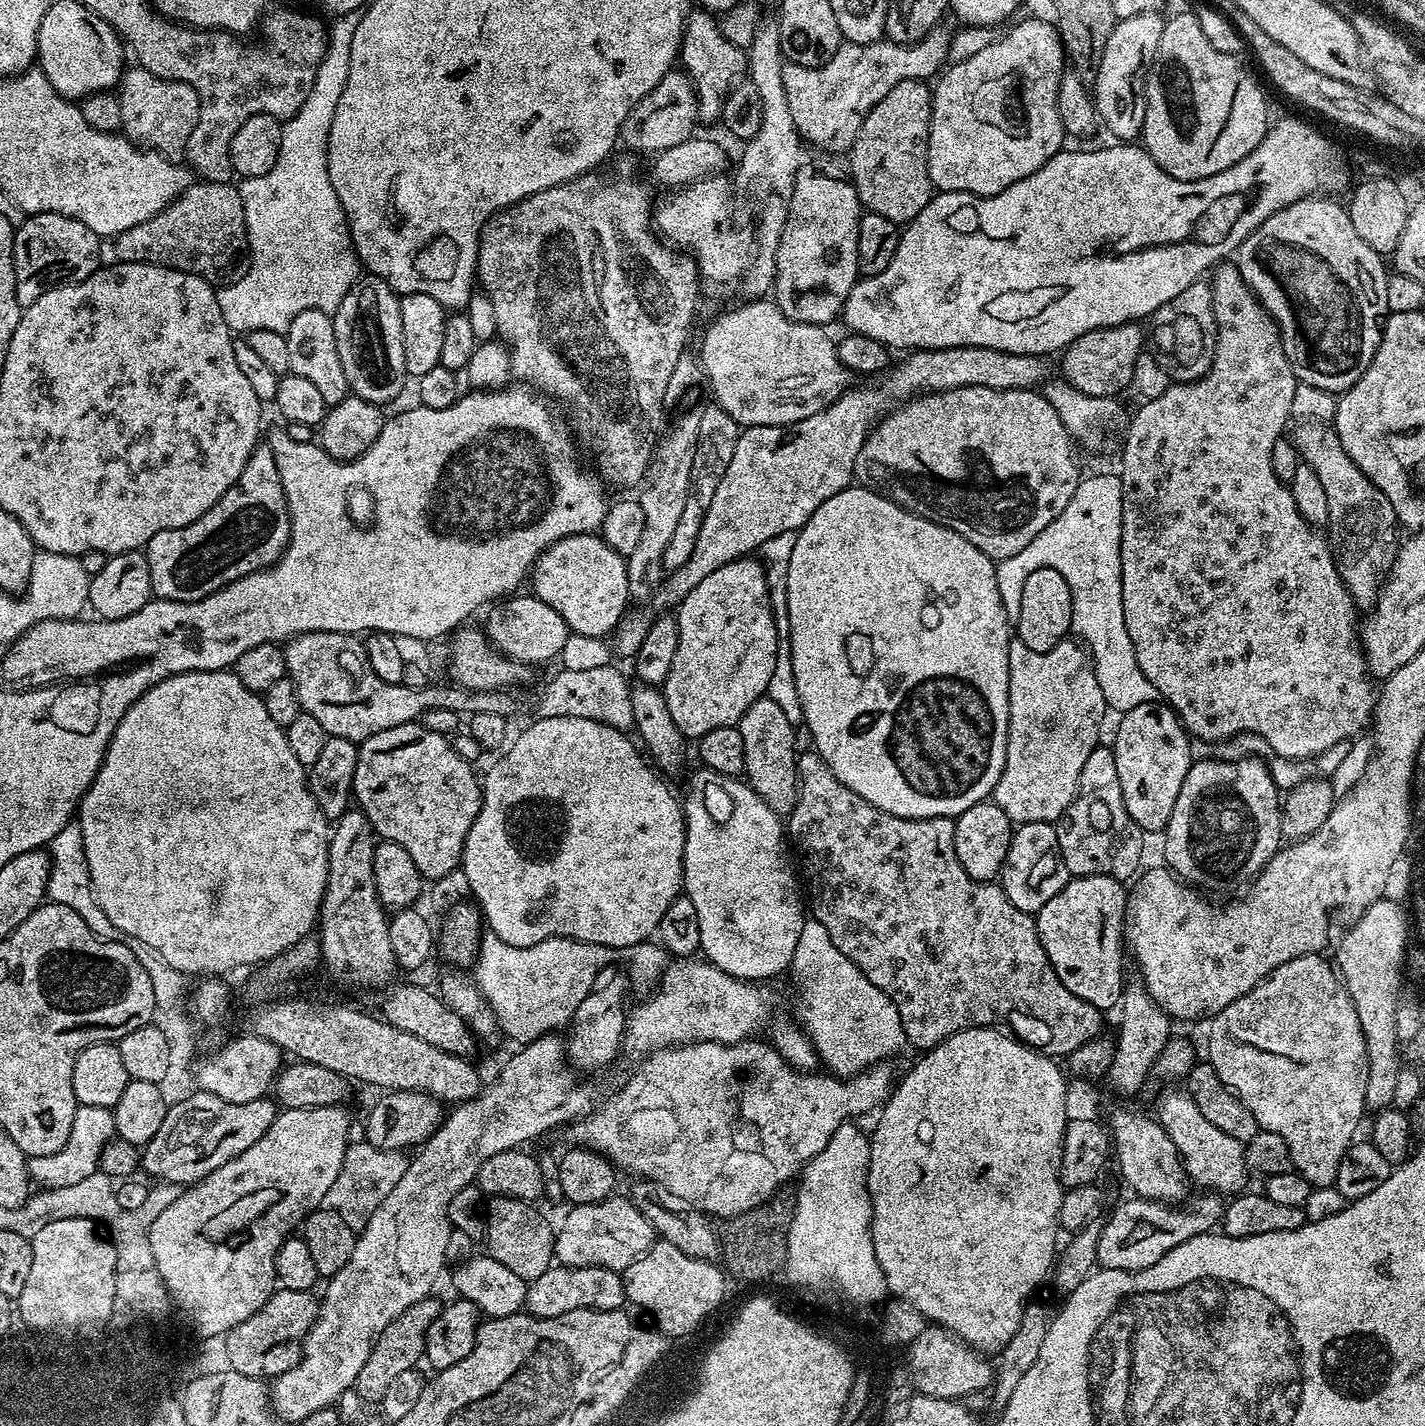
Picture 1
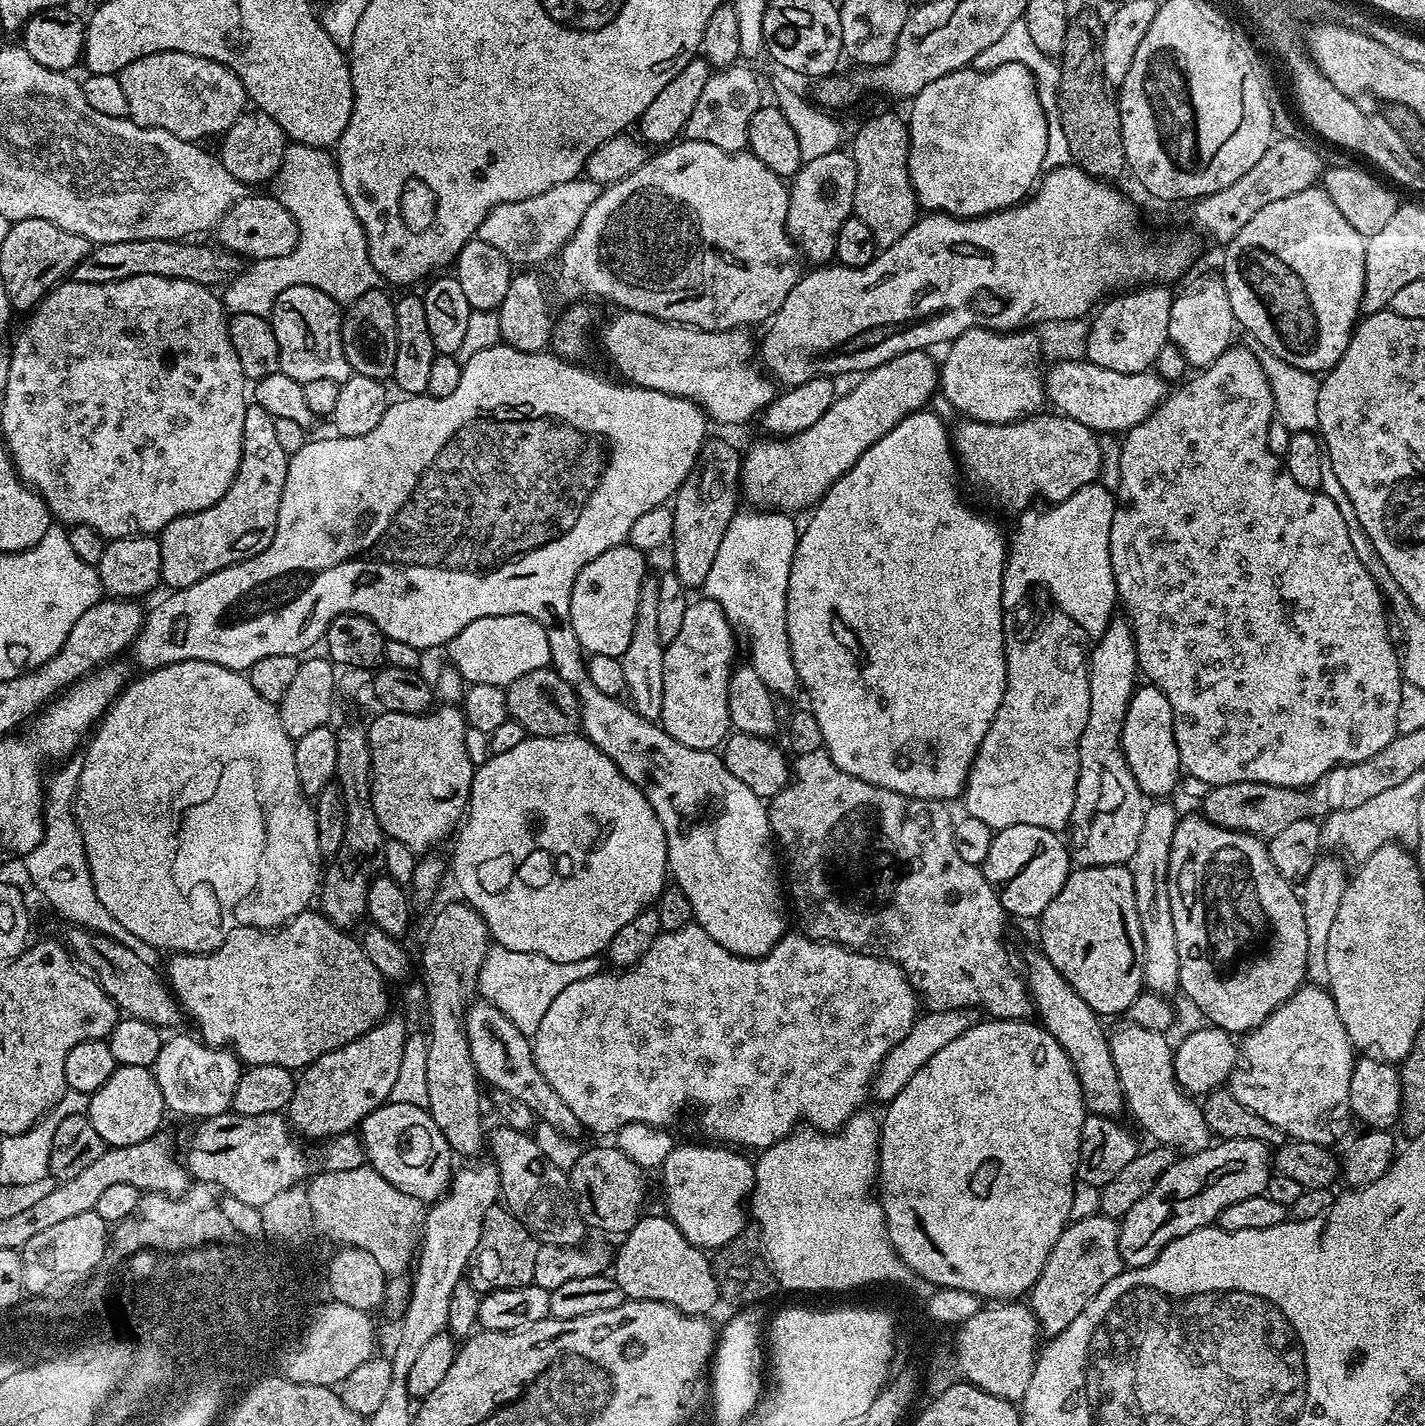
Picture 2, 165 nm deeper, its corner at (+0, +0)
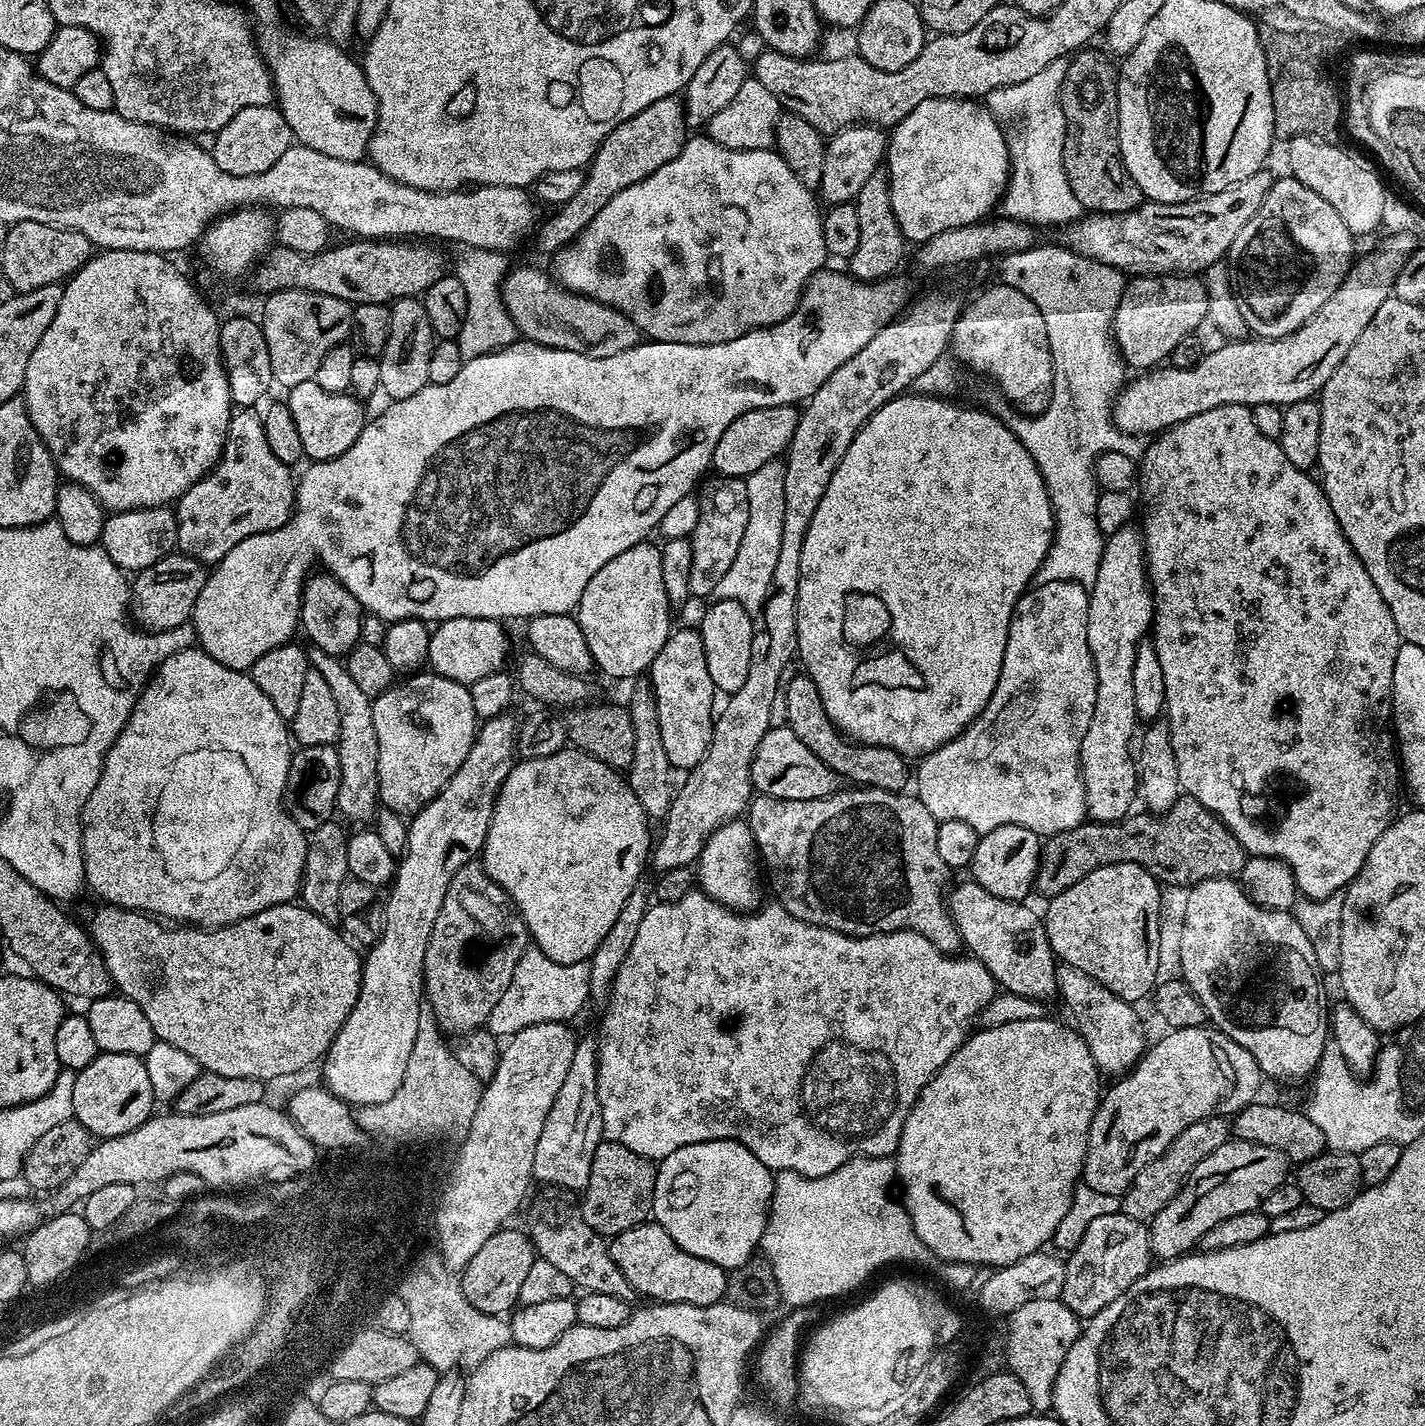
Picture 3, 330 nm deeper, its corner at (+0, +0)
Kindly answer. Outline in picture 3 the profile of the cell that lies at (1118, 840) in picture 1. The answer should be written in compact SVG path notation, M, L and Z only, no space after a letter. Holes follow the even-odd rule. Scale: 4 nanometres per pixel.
M1132 526L1118 530L1117 533L1109 535L1104 541L1102 550L1102 562L1098 562L1098 578L1092 585L1088 594L1088 617L1086 618L1086 642L1090 646L1090 654L1094 658L1094 672L1098 678L1098 694L1094 702L1094 718L1090 718L1090 726L1082 738L1080 747L1080 773L1084 776L1084 807L1087 815L1093 821L1105 824L1120 820L1133 811L1132 799L1135 801L1138 796L1138 768L1134 763L1134 736L1132 731L1138 727L1136 711L1134 710L1134 654L1138 654L1138 646L1149 635L1154 623L1154 605L1152 602L1152 586L1148 583L1148 565L1144 558L1144 538L1139 531L1136 532Z

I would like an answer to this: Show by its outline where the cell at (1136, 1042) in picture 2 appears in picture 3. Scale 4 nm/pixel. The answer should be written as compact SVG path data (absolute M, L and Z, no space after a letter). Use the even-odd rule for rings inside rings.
M1065 963L1056 970L1056 991L1059 999L1068 1003L1072 1011L1071 1023L1090 1046L1090 1054L1101 1073L1124 1074L1136 1067L1146 1051L1146 1041L1140 1013L1129 1001L1106 990L1106 986L1090 978L1090 974L1082 974L1082 970Z

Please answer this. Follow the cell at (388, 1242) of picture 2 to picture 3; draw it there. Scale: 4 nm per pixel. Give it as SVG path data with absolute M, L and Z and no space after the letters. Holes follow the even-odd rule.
M442 1257L421 1260L404 1284L404 1296L412 1314L406 1335L416 1348L417 1357L435 1368L437 1373L459 1368L471 1370L494 1354L494 1350L512 1344L511 1323L499 1316L474 1310L474 1306L466 1302L466 1294L462 1294L457 1273L445 1264Z

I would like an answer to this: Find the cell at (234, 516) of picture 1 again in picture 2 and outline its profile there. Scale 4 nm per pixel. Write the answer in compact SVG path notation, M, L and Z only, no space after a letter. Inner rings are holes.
M249 403L246 423L242 426L242 462L230 490L226 490L214 506L174 518L174 522L158 533L162 554L160 579L165 585L169 584L169 589L194 586L194 582L202 582L202 578L226 566L234 566L270 546L276 533L278 506L282 502L282 486L286 486L290 455L278 443L275 421L262 406Z

